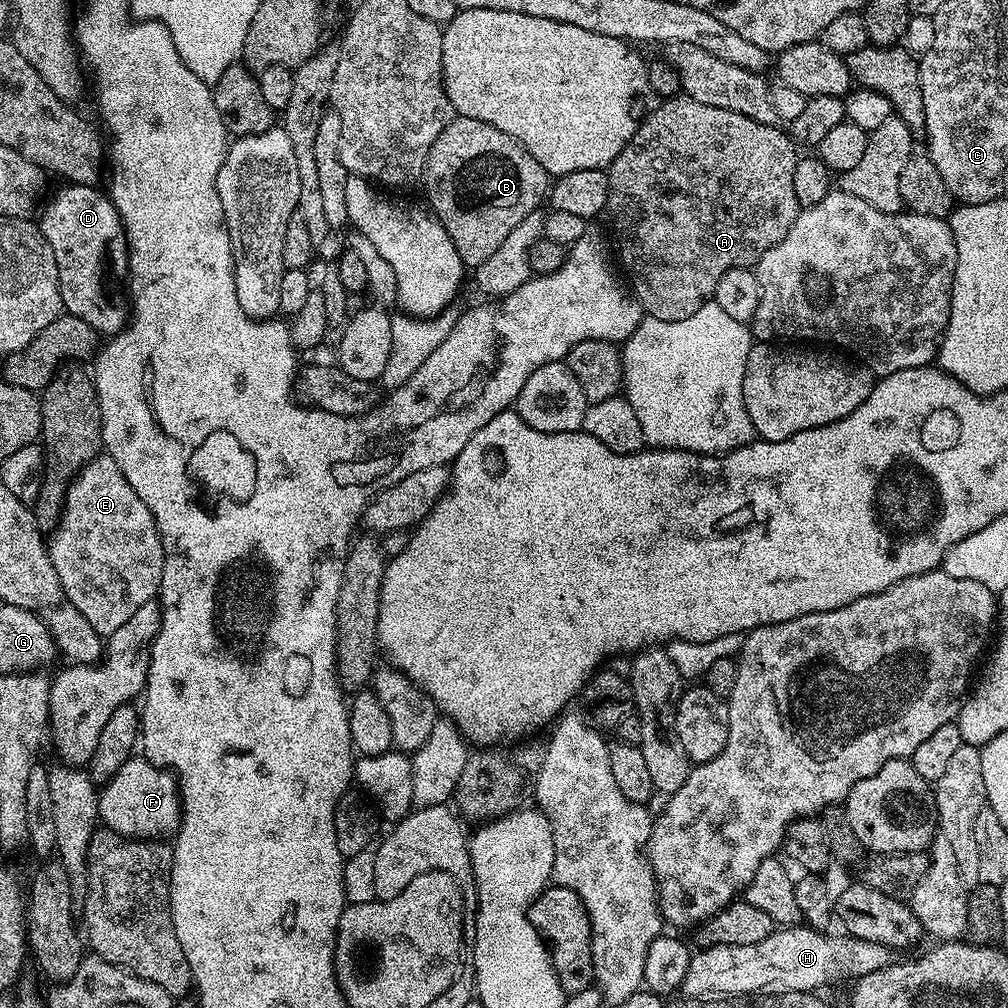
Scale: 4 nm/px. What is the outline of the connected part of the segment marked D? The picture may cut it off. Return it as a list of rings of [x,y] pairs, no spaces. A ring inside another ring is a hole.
[[[71,182],[63,186],[65,188],[53,194],[52,201],[38,217],[40,233],[46,242],[50,242],[50,250],[54,250],[63,311],[82,318],[82,322],[86,322],[97,334],[115,334],[124,329],[126,312],[108,297],[108,288],[104,285],[104,263],[108,260],[108,247],[116,239],[121,239],[120,215],[99,187]]]

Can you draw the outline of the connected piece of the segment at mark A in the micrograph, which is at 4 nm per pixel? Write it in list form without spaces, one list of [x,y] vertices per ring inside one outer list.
[[[687,94],[669,96],[655,108],[656,105],[641,119],[638,130],[632,135],[630,142],[626,142],[626,146],[620,151],[618,158],[614,158],[614,162],[608,165],[606,169],[608,174],[608,207],[606,212],[607,215],[612,215],[612,228],[616,231],[616,244],[620,247],[620,260],[624,263],[625,270],[628,271],[626,280],[630,285],[632,295],[640,303],[641,309],[648,316],[653,316],[659,320],[678,322],[682,318],[690,318],[702,305],[709,303],[713,299],[716,287],[718,286],[718,278],[722,278],[722,274],[726,274],[726,270],[730,270],[731,268],[752,268],[753,266],[759,265],[762,254],[766,254],[766,250],[770,250],[770,246],[778,246],[778,242],[782,242],[782,238],[786,238],[790,226],[794,226],[796,216],[802,210],[798,198],[794,198],[794,166],[798,159],[798,148],[791,135],[785,129],[784,132],[780,129],[783,127],[777,126],[776,124],[754,122],[754,118],[746,118],[746,114],[738,114],[734,110],[722,110],[718,106],[706,106],[706,102],[698,102],[693,96]]]

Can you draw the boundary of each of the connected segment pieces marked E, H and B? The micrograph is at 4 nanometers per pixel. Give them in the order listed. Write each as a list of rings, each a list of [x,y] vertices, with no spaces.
[[[95,456],[73,478],[64,499],[64,513],[51,536],[48,557],[58,570],[62,590],[101,637],[111,636],[138,606],[157,595],[164,561],[160,531],[152,511],[126,482],[112,456]]]
[[[780,926],[770,934],[770,938],[762,938],[762,942],[754,942],[750,946],[734,946],[733,944],[710,944],[701,947],[699,950],[692,952],[692,961],[690,962],[690,970],[684,979],[682,989],[683,995],[686,996],[718,996],[721,994],[731,994],[733,992],[763,992],[765,990],[783,990],[786,992],[816,992],[820,990],[823,984],[828,984],[831,980],[840,980],[843,976],[855,978],[857,976],[865,976],[879,968],[885,968],[890,963],[890,950],[885,944],[878,942],[870,942],[863,940],[857,936],[847,934],[839,934],[840,936],[828,936],[823,931],[816,931],[809,926]]]
[[[456,116],[445,126],[442,134],[430,146],[428,161],[424,163],[424,179],[422,188],[428,191],[427,207],[446,226],[446,234],[450,234],[450,242],[454,242],[454,250],[458,250],[458,258],[472,270],[486,262],[498,246],[506,239],[506,234],[526,218],[526,214],[537,211],[540,203],[545,203],[550,192],[548,171],[540,165],[531,154],[521,146],[510,134],[502,134],[494,126],[486,122],[478,122],[478,118]]]

